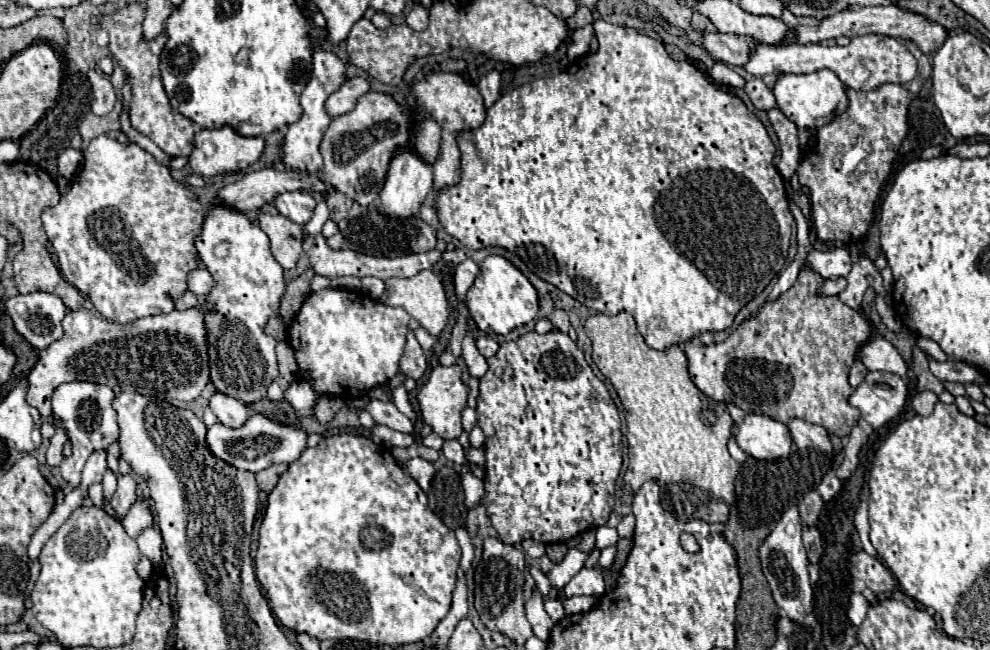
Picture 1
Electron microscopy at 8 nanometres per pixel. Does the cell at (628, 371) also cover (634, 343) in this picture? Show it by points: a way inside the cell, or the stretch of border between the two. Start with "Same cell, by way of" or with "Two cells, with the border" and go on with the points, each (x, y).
Same cell, by way of (631, 366)

